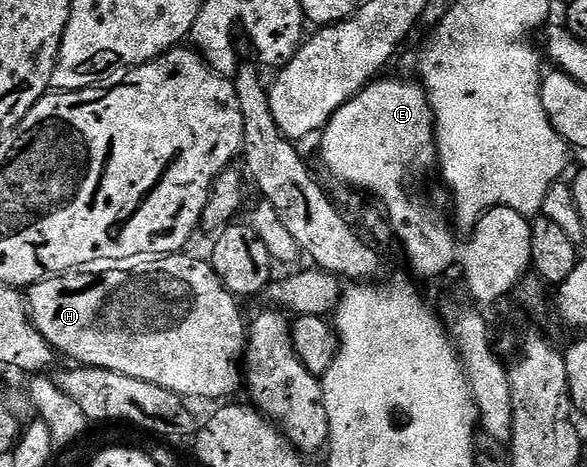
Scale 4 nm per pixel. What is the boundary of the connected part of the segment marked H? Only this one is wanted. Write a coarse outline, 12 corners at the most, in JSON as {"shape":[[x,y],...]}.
{"shape":[[209,261],[51,276],[74,364],[187,400],[241,391],[248,322]]}

